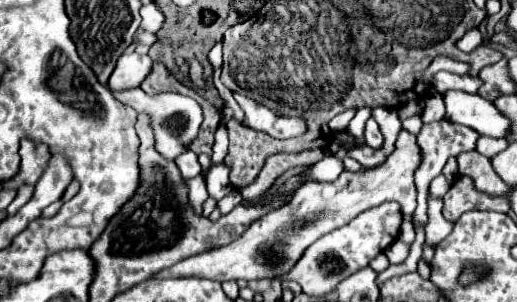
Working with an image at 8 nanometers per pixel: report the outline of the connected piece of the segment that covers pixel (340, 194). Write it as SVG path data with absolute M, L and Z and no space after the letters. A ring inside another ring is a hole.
M400 131L400 135L398 135L398 141L396 141L396 149L388 155L388 159L380 165L380 167L372 167L372 169L360 169L358 173L348 173L348 171L342 171L342 175L336 179L336 181L332 181L332 183L306 183L304 187L300 187L298 189L298 193L294 195L294 199L286 205L286 207L282 207L282 209L278 209L278 211L274 211L274 213L270 213L270 215L266 215L266 217L262 217L260 221L256 221L256 223L252 223L250 225L250 229L240 237L240 239L236 239L236 241L232 241L232 243L228 243L228 245L224 245L224 247L216 247L216 249L210 249L210 251L204 251L204 253L198 253L198 255L194 255L194 257L188 257L188 259L184 259L184 261L180 261L180 263L176 263L176 265L172 265L172 267L168 267L168 269L164 269L164 271L158 271L154 277L156 279L176 279L176 277L200 277L200 279L212 279L212 281L230 281L230 279L234 279L234 281L238 281L238 279L244 279L244 281L254 281L254 279L276 279L278 275L286 275L294 265L296 265L296 261L300 259L300 255L304 255L304 251L316 241L316 239L320 239L322 235L326 235L326 233L330 233L330 231L334 231L334 229L338 229L338 227L344 227L346 223L350 223L360 211L366 211L368 207L376 207L376 205L382 205L382 203L386 203L386 201L396 201L396 203L400 203L402 207L404 207L404 213L406 215L412 215L414 213L414 209L416 209L416 185L414 185L414 171L416 171L416 167L420 165L420 147L418 147L418 143L416 143L416 137L414 135L410 135L408 131Z

